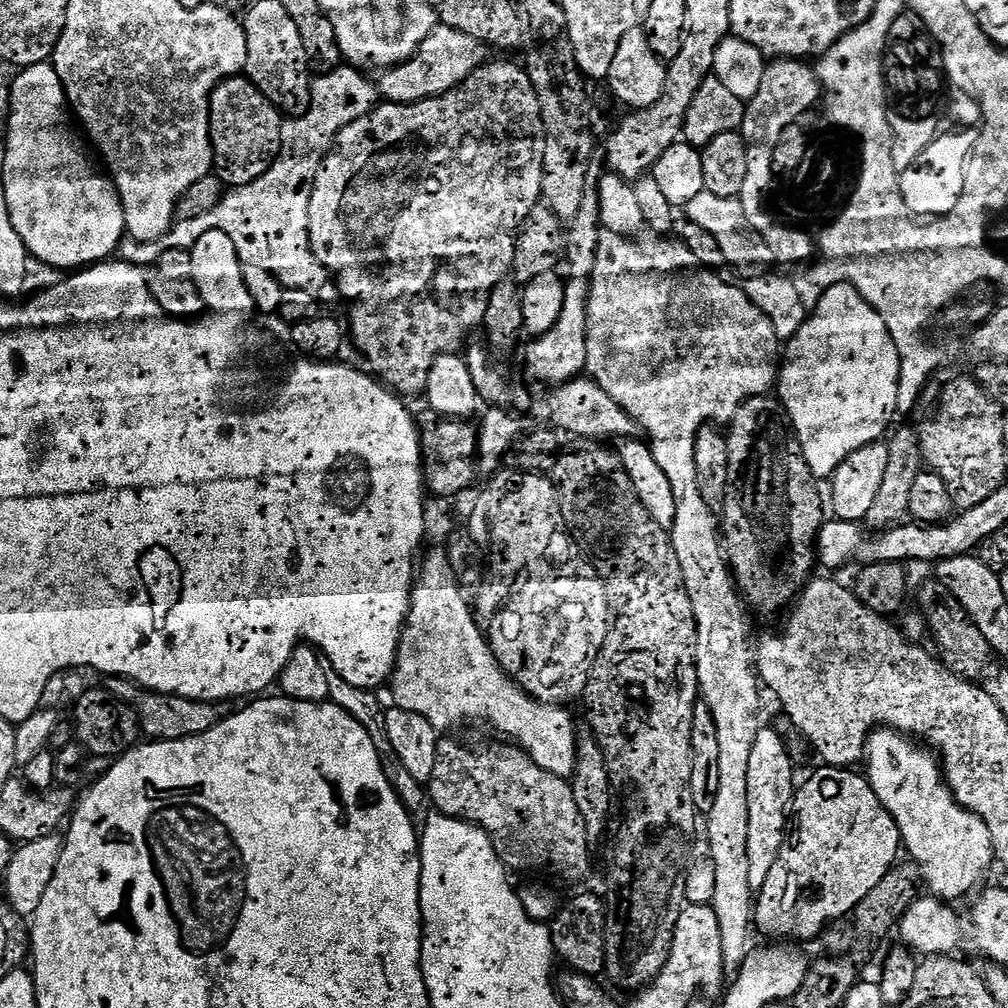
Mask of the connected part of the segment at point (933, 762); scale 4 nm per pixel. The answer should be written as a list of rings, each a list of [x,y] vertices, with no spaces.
[[[883,726],[877,728],[869,735],[868,744],[864,748],[866,765],[868,764],[866,779],[874,794],[878,794],[878,802],[882,802],[882,806],[886,806],[886,810],[894,818],[900,831],[903,851],[909,852],[912,855],[909,856],[911,863],[920,868],[923,887],[927,891],[929,888],[932,891],[929,893],[935,899],[956,902],[952,900],[960,900],[968,895],[971,897],[981,887],[980,879],[987,874],[988,867],[994,864],[990,830],[978,814],[966,810],[954,798],[954,794],[944,783],[939,759],[927,747],[919,748],[916,744],[919,743],[905,733],[893,732]]]

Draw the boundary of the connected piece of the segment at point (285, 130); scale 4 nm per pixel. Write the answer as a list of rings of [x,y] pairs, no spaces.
[[[341,66],[332,72],[325,72],[317,75],[312,81],[312,102],[308,109],[291,118],[285,119],[282,123],[282,146],[280,154],[270,170],[262,174],[254,182],[250,182],[241,188],[234,188],[225,191],[223,198],[214,205],[208,212],[198,214],[198,218],[189,220],[176,220],[172,229],[162,238],[157,240],[142,241],[136,240],[130,235],[125,235],[124,239],[117,245],[114,256],[119,263],[140,266],[148,264],[154,266],[162,252],[174,250],[175,248],[195,249],[202,237],[210,234],[210,230],[222,230],[224,240],[232,243],[232,248],[236,251],[235,259],[244,266],[258,266],[262,270],[267,270],[269,274],[274,274],[283,289],[293,288],[294,290],[306,290],[307,292],[323,293],[324,287],[329,287],[330,274],[318,262],[318,258],[313,254],[310,246],[310,234],[308,233],[308,223],[310,222],[310,198],[312,197],[312,182],[316,178],[320,167],[324,165],[324,157],[332,151],[336,143],[336,135],[350,122],[362,118],[366,113],[372,111],[378,104],[377,87],[367,80],[363,71],[351,66]]]

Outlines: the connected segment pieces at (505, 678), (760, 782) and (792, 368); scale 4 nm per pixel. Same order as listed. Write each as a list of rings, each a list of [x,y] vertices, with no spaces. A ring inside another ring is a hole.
[[[447,551],[432,552],[424,560],[424,565],[419,565],[418,575],[414,580],[412,589],[412,603],[408,605],[408,617],[404,623],[404,629],[400,631],[400,645],[396,651],[396,668],[392,671],[390,681],[390,689],[392,688],[391,703],[402,710],[410,710],[410,714],[422,714],[422,718],[426,718],[426,722],[430,722],[430,726],[436,728],[437,733],[452,732],[455,728],[460,728],[463,724],[485,724],[488,728],[493,728],[497,732],[497,737],[503,738],[505,741],[511,742],[515,747],[521,748],[535,764],[542,766],[542,770],[546,770],[555,776],[571,777],[573,770],[576,768],[576,745],[578,743],[578,731],[576,732],[576,724],[572,721],[572,716],[568,713],[567,707],[559,704],[543,704],[540,700],[533,699],[529,696],[507,672],[501,668],[500,663],[496,660],[496,655],[492,653],[492,647],[488,645],[488,637],[482,631],[481,625],[478,623],[477,617],[474,615],[473,609],[470,607],[470,600],[464,597],[464,592],[460,589],[458,581],[458,573],[451,568],[450,558]]]
[[[768,726],[761,727],[758,738],[754,738],[746,786],[750,810],[750,838],[746,838],[746,854],[750,854],[750,886],[753,890],[759,890],[766,878],[770,878],[770,866],[774,866],[784,845],[786,825],[790,820],[790,805],[794,799],[792,756],[788,753],[783,738]]]
[[[835,284],[830,286],[830,290],[826,290],[822,294],[816,307],[811,309],[808,319],[800,327],[798,334],[794,334],[794,338],[787,341],[786,355],[783,357],[782,367],[778,373],[778,399],[783,404],[784,411],[788,413],[788,419],[791,420],[792,427],[796,430],[796,437],[800,439],[802,454],[817,478],[830,478],[836,473],[838,466],[842,466],[842,462],[846,462],[846,458],[850,458],[850,454],[854,454],[854,450],[862,450],[862,446],[885,439],[886,433],[889,431],[888,423],[894,418],[897,419],[898,416],[896,407],[898,406],[899,381],[900,355],[898,354],[898,346],[894,346],[894,338],[890,338],[890,330],[886,330],[886,322],[882,322],[882,314],[878,314],[878,310],[874,310],[874,306],[870,306],[870,302],[866,302],[866,298],[862,298],[862,294],[858,294],[854,285]]]

